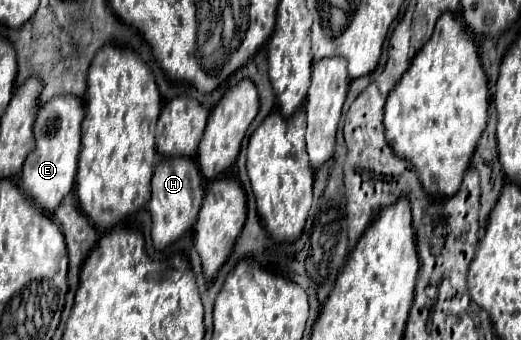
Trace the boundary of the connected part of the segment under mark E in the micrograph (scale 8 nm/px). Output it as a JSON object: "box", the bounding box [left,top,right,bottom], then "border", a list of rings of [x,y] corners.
{"box":[21,95,83,211],"border":[[[73,95],[53,97],[43,103],[35,121],[35,149],[27,155],[21,171],[23,193],[41,205],[45,211],[53,211],[65,195],[73,191],[77,175],[77,157],[81,151],[81,121],[83,121],[83,101]]]}

